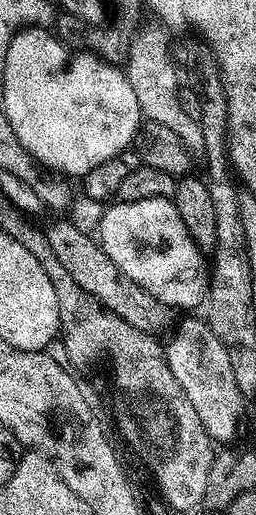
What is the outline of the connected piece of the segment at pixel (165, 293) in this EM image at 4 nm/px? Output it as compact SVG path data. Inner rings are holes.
M171 198L164 199L140 199L139 201L119 201L107 204L102 210L100 227L96 234L96 240L102 246L102 250L148 295L152 295L160 303L164 303L171 310L186 309L182 311L194 311L198 304L205 302L208 297L208 261L204 258L203 250L198 248L192 235L188 235L188 227L184 227L184 219L180 219L180 211L174 206Z

